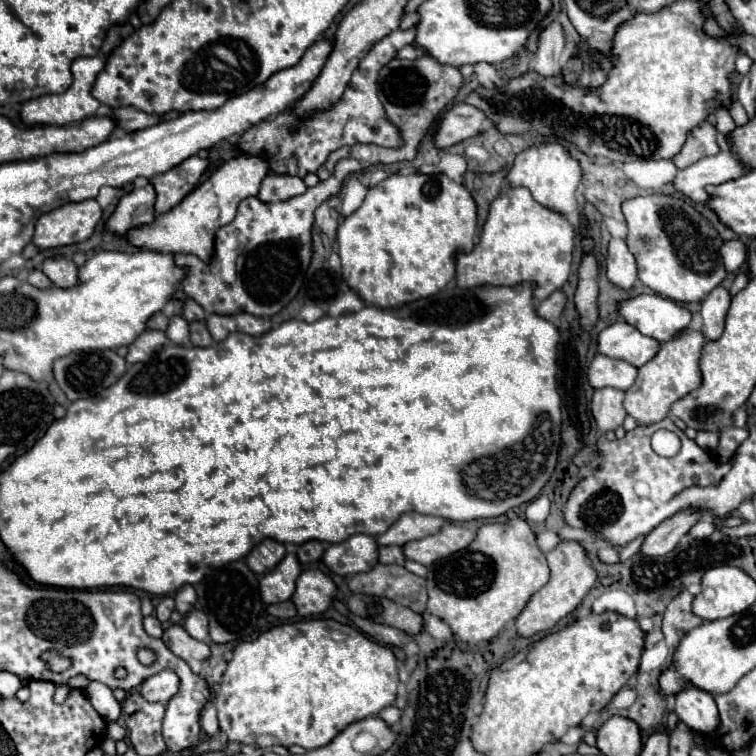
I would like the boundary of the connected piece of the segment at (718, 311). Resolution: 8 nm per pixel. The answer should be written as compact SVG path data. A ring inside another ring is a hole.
M715 286L701 302L701 316L703 316L703 334L707 340L717 340L725 326L725 316L731 304L731 294L723 286Z

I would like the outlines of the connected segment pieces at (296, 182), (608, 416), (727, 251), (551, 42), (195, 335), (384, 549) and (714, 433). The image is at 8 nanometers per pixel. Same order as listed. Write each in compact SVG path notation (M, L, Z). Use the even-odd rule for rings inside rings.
M269 174L263 180L263 186L259 190L259 198L263 202L283 202L287 198L293 198L297 194L303 194L307 186L299 176L287 176L287 174Z
M615 388L595 390L591 400L591 414L597 422L599 432L609 432L621 426L627 416L623 408L623 392Z
M739 238L723 242L723 246L721 246L721 258L723 258L723 262L725 262L725 270L727 270L727 272L739 270L739 268L747 262L745 244L743 244Z
M553 20L547 28L539 34L539 48L537 48L537 64L535 72L543 76L555 76L561 72L561 54L565 50L565 32L559 20Z
M191 322L191 344L193 346L211 346L213 338L205 326L205 322Z
M381 546L379 548L379 564L403 564L405 556L399 546Z
M701 430L701 432L697 432L697 438L695 438L695 442L701 446L701 448L705 448L705 450L709 450L709 452L715 452L715 448L717 448L717 444L719 444L719 430Z

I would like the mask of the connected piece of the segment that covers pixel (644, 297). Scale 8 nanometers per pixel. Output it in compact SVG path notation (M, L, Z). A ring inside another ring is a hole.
M639 294L619 302L619 316L657 342L671 340L691 320L689 310L659 294Z

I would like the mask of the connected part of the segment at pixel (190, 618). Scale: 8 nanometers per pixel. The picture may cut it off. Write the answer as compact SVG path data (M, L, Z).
M191 610L191 614L187 614L183 620L183 628L189 632L189 636L195 640L203 640L203 642L209 638L207 624L209 624L207 616L201 610Z

